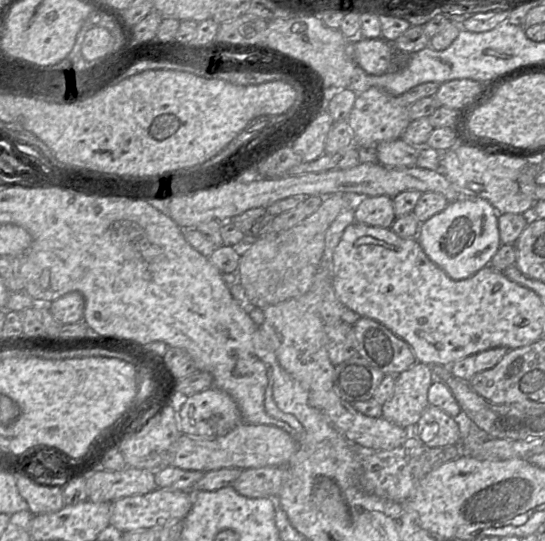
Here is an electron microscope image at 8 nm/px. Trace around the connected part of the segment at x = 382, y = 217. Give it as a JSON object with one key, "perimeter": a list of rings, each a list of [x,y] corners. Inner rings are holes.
{"perimeter":[[[380,195],[359,198],[354,205],[355,221],[390,228],[395,220],[393,198]]]}

